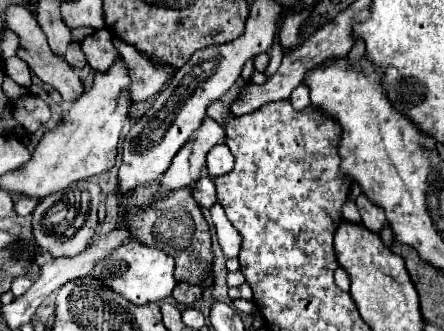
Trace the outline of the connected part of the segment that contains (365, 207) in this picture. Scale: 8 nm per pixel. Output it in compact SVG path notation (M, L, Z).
M358 196L356 198L356 206L358 206L358 212L362 216L364 228L368 228L374 234L380 234L382 228L384 228L384 224L386 224L384 210L378 208L378 206L374 206L366 196Z

